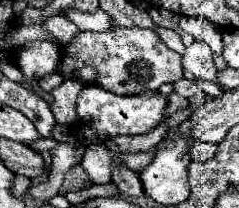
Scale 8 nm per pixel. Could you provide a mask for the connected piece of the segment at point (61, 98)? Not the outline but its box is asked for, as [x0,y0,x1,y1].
[50,79,86,125]

